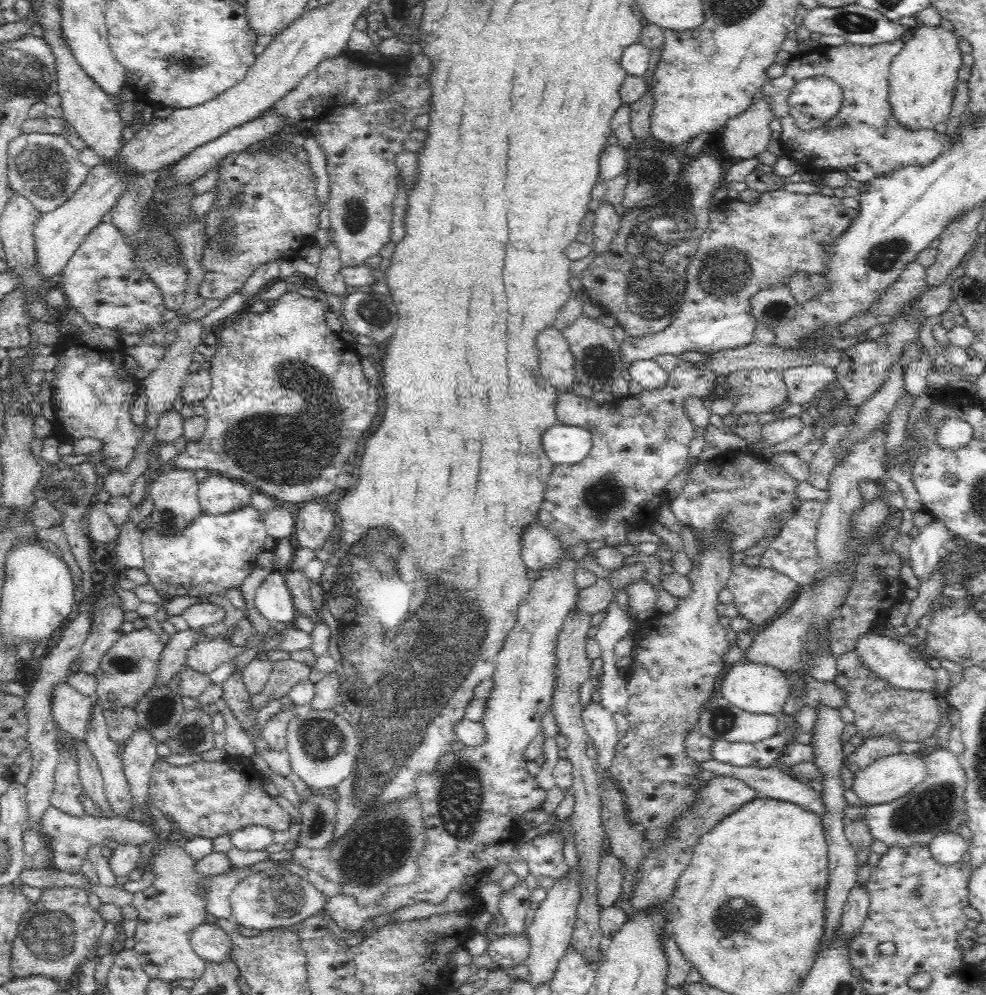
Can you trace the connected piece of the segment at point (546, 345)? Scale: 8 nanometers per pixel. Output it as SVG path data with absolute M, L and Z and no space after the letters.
M545 328L536 338L539 371L558 392L568 392L575 379L575 359L562 331Z

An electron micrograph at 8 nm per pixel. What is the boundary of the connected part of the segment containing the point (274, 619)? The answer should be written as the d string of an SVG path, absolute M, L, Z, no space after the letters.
M274 570L268 574L266 579L255 590L254 602L256 608L258 608L258 612L262 614L266 620L269 620L270 624L284 622L291 625L298 615L292 600L292 595L288 590L283 571Z

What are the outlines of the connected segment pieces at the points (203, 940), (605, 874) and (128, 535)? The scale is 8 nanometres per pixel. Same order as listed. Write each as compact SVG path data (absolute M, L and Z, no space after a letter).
M200 924L189 939L192 950L206 963L224 962L230 958L232 939L217 924Z
M607 849L601 856L596 884L598 889L598 906L606 909L616 906L617 898L621 893L623 877L620 875L620 859Z
M129 520L120 526L114 550L118 560L128 568L143 568L144 557L141 549L141 536L142 533L138 529L138 525Z

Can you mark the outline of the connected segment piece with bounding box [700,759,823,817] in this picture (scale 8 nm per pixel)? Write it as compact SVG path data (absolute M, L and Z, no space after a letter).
M714 759L700 764L706 771L713 771L715 776L739 777L740 780L747 782L755 789L760 799L773 798L793 802L806 812L813 812L822 817L823 806L820 793L812 789L808 783L802 784L776 771L775 767L732 767L732 764L724 764Z

